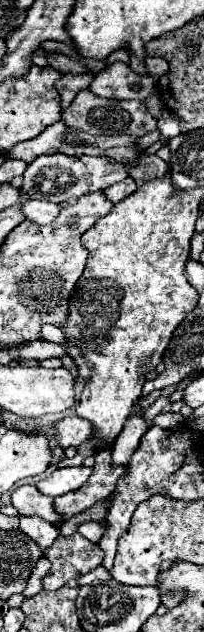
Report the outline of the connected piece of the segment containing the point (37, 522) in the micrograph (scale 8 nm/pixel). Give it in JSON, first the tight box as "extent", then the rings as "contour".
{"extent":[20,517,58,551],"contour":[[[20,517],[20,531],[32,541],[36,541],[36,545],[40,545],[42,551],[52,547],[52,543],[58,537],[58,529],[52,523],[38,517]]]}

